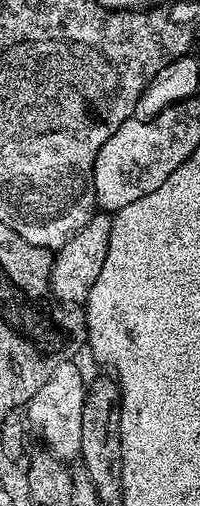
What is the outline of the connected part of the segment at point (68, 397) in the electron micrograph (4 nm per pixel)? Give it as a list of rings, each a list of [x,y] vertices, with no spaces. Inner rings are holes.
[[[75,360],[62,363],[54,369],[54,375],[46,381],[33,395],[32,400],[26,406],[26,419],[33,430],[36,429],[41,433],[43,439],[46,441],[45,445],[51,452],[53,452],[60,460],[70,461],[70,458],[77,458],[81,449],[82,441],[82,410],[85,406],[85,399],[87,397],[87,382],[76,366]]]

